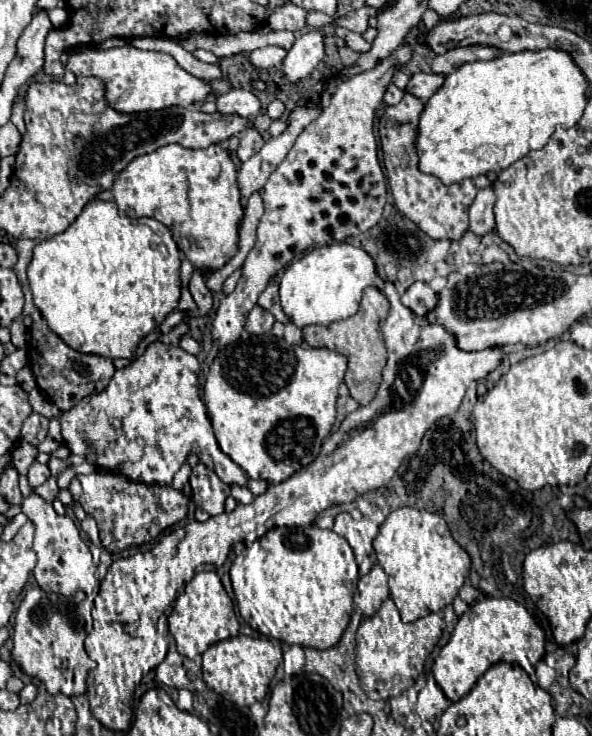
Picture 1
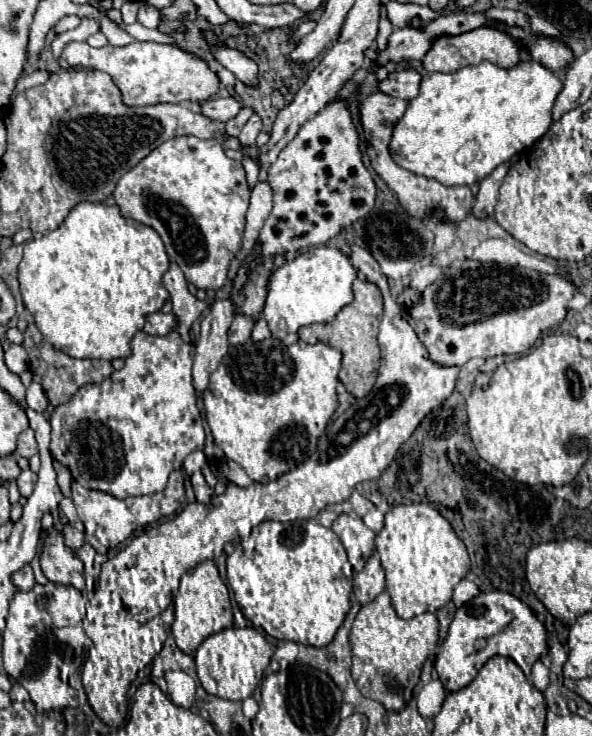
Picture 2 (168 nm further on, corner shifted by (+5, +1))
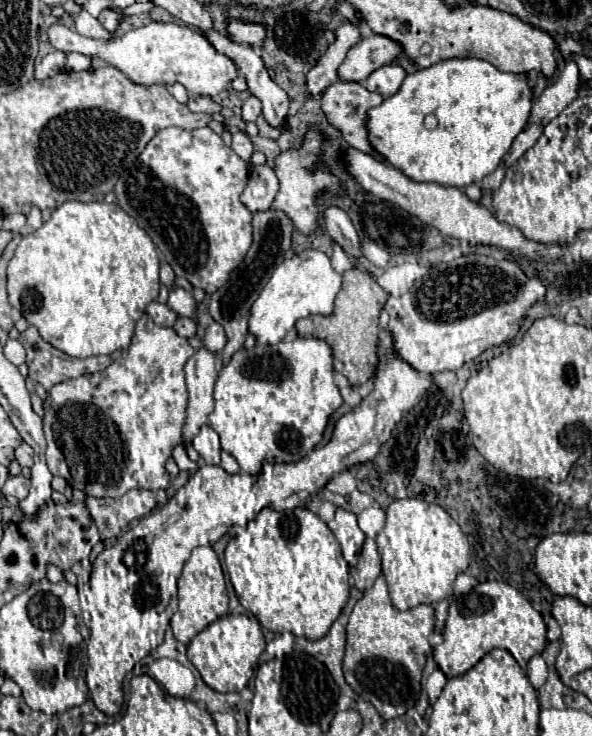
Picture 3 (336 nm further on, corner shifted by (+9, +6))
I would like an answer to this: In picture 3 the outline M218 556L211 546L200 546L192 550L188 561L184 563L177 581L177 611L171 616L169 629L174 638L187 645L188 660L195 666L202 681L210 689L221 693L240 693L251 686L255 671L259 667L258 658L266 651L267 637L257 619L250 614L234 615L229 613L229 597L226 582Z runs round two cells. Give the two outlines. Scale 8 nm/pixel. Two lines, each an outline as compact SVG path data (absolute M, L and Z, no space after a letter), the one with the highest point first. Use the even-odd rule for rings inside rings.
M211 546L192 550L177 581L177 611L171 616L169 629L174 638L188 645L192 638L218 618L229 613L229 597L218 556Z
M226 614L204 628L187 645L188 660L195 666L202 681L210 689L221 693L240 693L251 686L255 671L259 667L258 658L266 651L267 637L257 619L250 614Z

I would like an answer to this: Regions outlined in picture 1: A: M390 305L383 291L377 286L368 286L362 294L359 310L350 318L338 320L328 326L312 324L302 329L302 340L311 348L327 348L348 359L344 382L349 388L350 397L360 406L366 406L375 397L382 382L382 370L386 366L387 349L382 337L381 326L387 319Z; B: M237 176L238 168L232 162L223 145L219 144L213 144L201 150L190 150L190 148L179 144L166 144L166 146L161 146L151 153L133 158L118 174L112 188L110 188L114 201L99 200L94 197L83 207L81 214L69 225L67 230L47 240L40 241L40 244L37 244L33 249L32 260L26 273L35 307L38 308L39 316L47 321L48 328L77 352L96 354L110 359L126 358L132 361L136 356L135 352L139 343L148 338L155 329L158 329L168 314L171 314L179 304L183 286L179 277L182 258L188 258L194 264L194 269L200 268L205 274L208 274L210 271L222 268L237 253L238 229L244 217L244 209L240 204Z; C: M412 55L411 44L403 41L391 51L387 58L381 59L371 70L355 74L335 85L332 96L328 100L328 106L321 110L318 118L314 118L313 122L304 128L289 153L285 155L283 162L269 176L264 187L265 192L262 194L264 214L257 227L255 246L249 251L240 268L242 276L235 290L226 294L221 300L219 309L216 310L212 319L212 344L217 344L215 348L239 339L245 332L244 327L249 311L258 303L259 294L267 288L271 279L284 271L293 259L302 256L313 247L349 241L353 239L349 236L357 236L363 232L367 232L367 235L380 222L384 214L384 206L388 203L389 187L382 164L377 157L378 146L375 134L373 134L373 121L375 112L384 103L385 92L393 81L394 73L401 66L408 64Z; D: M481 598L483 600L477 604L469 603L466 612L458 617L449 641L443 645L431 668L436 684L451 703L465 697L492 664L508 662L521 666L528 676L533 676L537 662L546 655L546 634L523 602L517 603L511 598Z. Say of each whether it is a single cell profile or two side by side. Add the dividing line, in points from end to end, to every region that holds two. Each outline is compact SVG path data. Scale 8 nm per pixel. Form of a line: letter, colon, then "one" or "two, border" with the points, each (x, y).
A: one
B: two, border (114, 200), (121, 215), (134, 218), (150, 216), (158, 219), (169, 230), (183, 256)
C: one
D: one

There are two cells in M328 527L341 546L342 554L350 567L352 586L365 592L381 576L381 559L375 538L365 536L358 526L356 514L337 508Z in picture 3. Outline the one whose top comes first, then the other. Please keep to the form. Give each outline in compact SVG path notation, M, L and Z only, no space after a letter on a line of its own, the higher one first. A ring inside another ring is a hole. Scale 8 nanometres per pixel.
M344 508L337 509L334 518L328 522L328 527L334 533L341 546L343 557L352 569L358 561L367 536L358 526L356 514Z
M366 537L357 563L350 571L352 586L365 592L381 576L381 559L375 538Z

